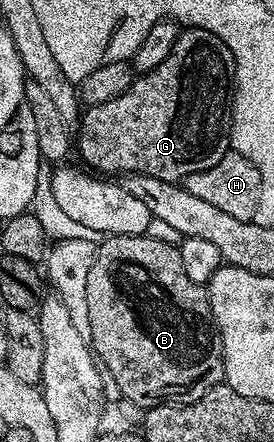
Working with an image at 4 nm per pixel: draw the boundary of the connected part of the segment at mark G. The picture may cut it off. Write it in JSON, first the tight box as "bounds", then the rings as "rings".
{"bounds":[75,28,235,184],"rings":[[[185,28],[180,38],[175,42],[175,46],[171,46],[171,54],[167,54],[167,58],[163,58],[163,62],[159,62],[159,66],[155,66],[155,70],[138,75],[132,86],[123,94],[119,94],[119,98],[111,98],[111,102],[103,102],[102,104],[90,104],[84,109],[79,125],[81,137],[78,135],[75,140],[76,151],[78,153],[81,151],[82,158],[93,167],[90,169],[97,174],[109,174],[105,172],[143,174],[172,184],[184,182],[191,174],[199,174],[199,170],[211,170],[211,166],[215,166],[215,162],[219,162],[219,158],[223,158],[223,154],[230,152],[229,126],[233,122],[231,101],[234,87],[235,65],[233,55],[231,50],[227,50],[227,46],[221,41],[221,37],[202,28]]]}

